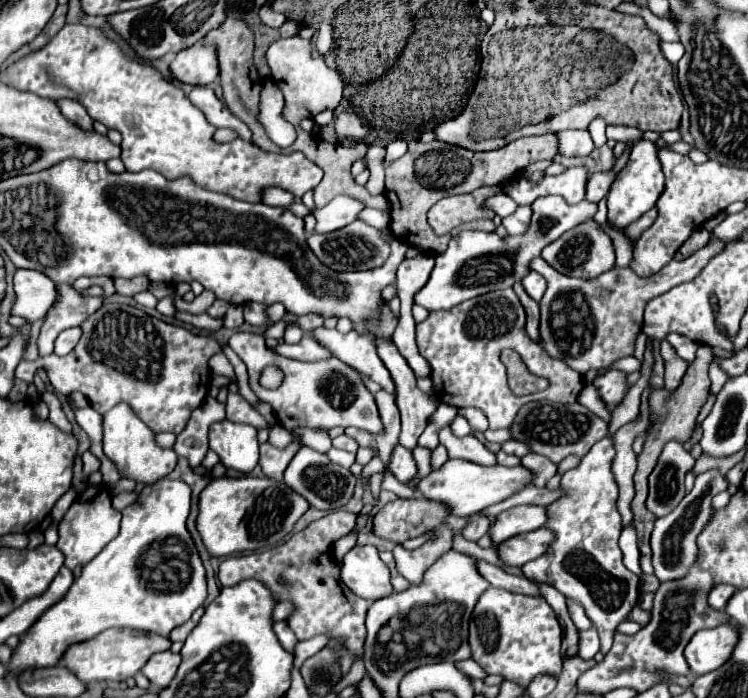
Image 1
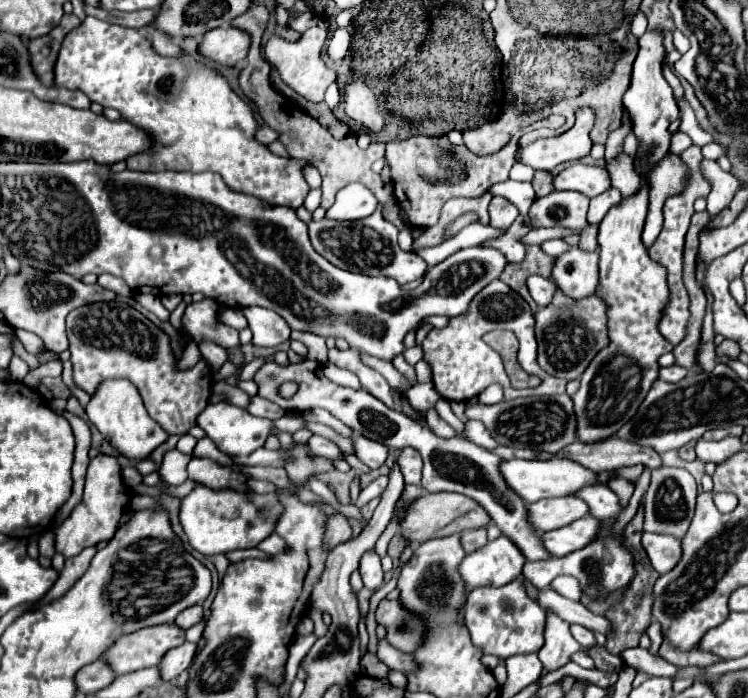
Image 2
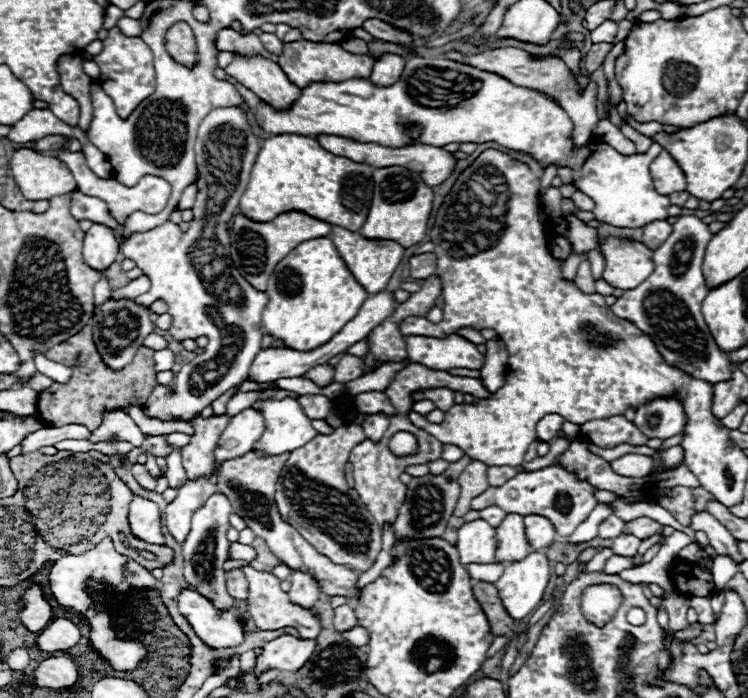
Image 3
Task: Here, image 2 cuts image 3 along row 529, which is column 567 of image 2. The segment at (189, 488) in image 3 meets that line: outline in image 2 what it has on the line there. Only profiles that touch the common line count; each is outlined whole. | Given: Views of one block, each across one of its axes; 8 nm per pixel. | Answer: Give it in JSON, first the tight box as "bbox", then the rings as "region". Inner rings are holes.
{"bbox":[552,164,610,198],"region":[[[572,164],[560,174],[554,176],[552,188],[558,190],[576,190],[582,192],[588,198],[594,198],[596,194],[608,190],[610,176],[606,168],[590,166],[590,164]]]}

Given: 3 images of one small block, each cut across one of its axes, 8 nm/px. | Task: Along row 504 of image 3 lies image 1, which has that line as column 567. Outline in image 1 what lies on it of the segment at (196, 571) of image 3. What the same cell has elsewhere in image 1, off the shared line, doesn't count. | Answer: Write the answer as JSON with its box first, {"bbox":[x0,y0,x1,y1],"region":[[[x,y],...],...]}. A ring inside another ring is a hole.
{"bbox":[414,196,596,310],"region":[[[544,196],[538,198],[532,207],[530,230],[522,236],[502,236],[498,232],[470,232],[462,230],[452,236],[446,252],[436,256],[436,266],[430,274],[428,284],[416,294],[414,302],[424,306],[426,310],[450,310],[452,306],[476,298],[480,294],[492,290],[504,290],[512,286],[516,280],[522,280],[530,268],[530,260],[540,256],[542,248],[560,238],[564,232],[572,230],[572,226],[580,226],[580,222],[590,220],[596,214],[596,204],[582,200],[580,204],[566,204],[560,196]]]}

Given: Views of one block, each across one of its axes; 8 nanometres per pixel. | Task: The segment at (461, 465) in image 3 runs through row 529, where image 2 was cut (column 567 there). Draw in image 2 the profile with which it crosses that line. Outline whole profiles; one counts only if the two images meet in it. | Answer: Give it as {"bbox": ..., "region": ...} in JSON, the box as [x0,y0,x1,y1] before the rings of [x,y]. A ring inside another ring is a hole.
{"bbox":[466,394,578,454],"region":[[[568,394],[562,396],[538,396],[538,398],[518,398],[516,402],[500,402],[494,406],[474,404],[466,408],[466,418],[480,420],[502,446],[530,448],[538,452],[556,454],[568,444],[578,442],[576,412],[574,402]]]}

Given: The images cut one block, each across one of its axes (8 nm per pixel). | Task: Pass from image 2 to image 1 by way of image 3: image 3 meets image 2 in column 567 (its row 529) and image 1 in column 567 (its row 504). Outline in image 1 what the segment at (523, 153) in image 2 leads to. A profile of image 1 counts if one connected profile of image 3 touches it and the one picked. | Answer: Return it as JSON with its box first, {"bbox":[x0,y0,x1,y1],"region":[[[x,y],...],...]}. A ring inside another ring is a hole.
{"bbox":[556,130,594,156],"region":[[[564,130],[556,134],[558,138],[558,154],[562,156],[588,156],[594,148],[588,130]]]}

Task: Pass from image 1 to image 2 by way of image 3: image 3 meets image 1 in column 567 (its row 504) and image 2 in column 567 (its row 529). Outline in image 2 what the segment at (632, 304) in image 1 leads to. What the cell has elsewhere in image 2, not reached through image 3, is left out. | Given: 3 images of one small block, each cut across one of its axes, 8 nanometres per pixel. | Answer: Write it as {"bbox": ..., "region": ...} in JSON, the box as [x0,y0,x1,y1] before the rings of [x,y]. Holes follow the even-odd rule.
{"bbox":[536,284,610,380],"region":[[[558,284],[552,302],[536,312],[536,340],[538,340],[538,364],[548,374],[574,380],[580,378],[592,358],[610,344],[608,338],[608,304],[598,296],[586,296],[574,300],[566,296]]]}

